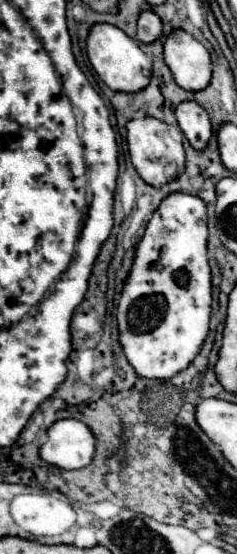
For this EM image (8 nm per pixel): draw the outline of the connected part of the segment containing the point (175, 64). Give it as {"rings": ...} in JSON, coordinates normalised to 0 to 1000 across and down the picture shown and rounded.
{"rings":[[[738,54],[696,72],[696,116],[772,162],[840,166],[890,148],[890,105],[873,87],[772,54]]]}

